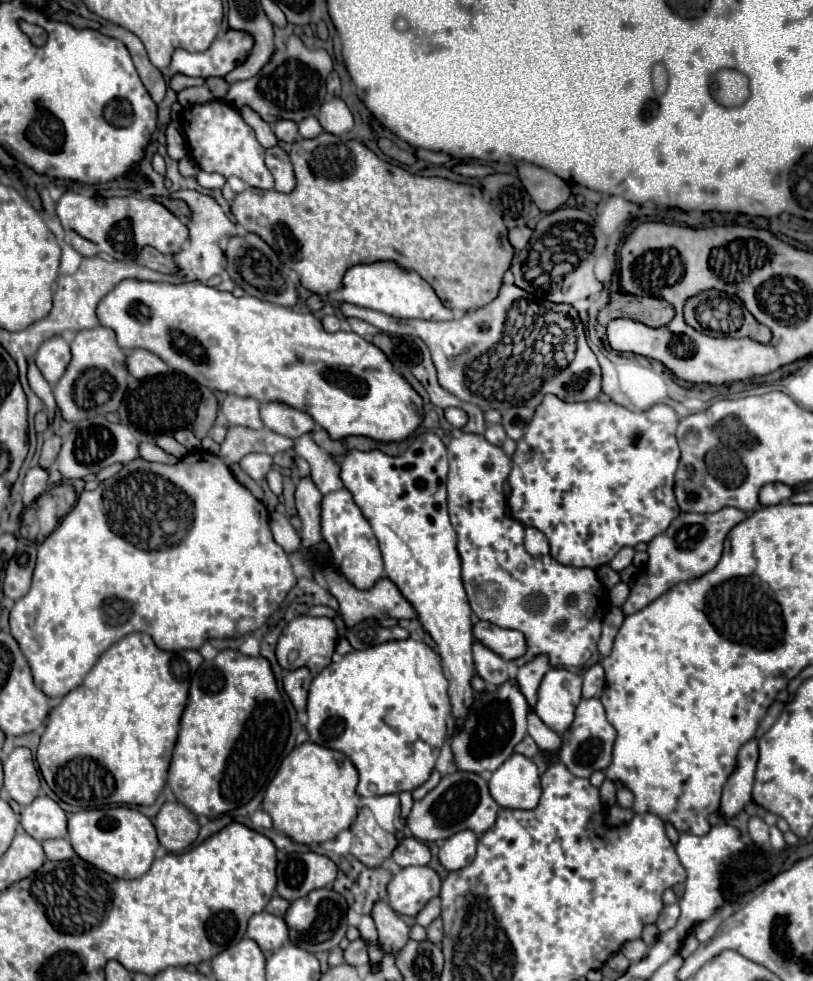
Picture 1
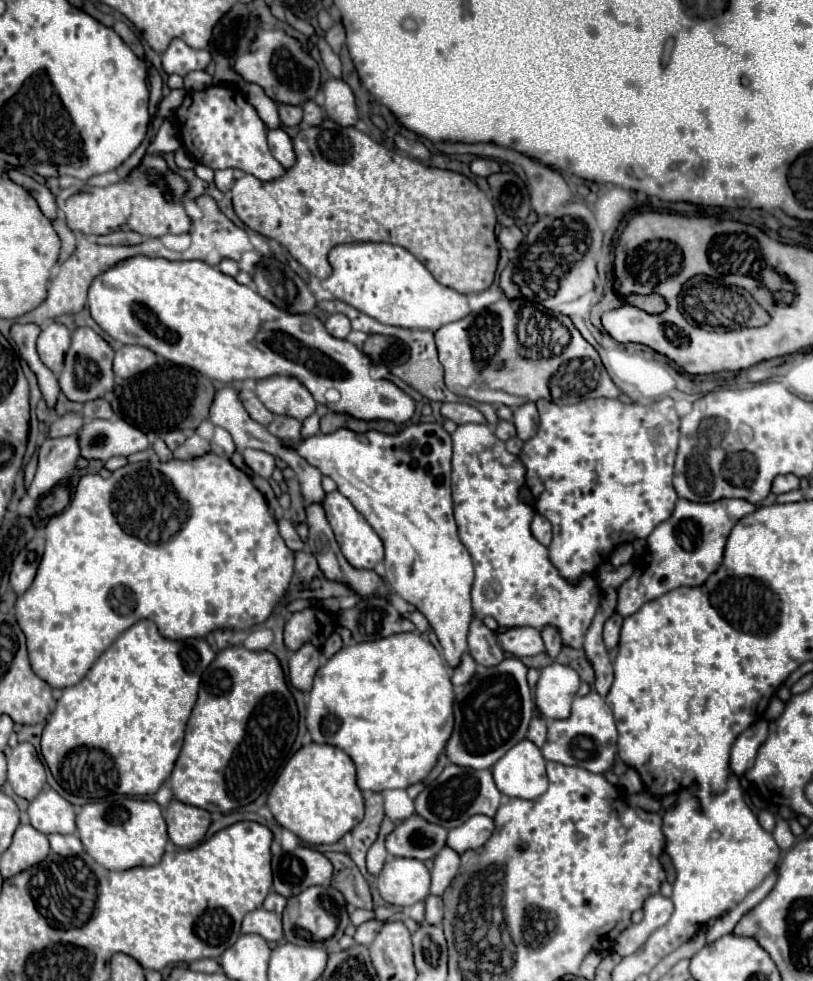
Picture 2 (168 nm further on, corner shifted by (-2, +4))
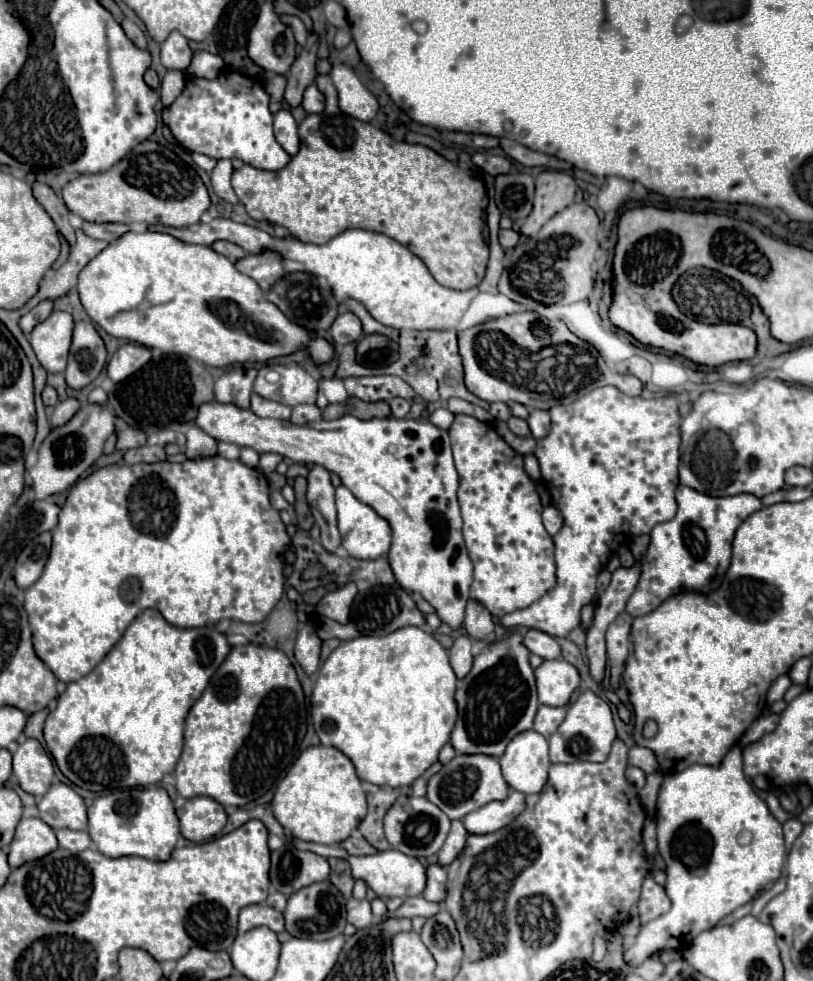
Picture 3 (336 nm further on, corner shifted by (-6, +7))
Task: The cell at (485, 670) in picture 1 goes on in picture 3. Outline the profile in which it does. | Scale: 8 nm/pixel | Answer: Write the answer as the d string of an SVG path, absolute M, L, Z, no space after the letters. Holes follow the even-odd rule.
M469 601L463 627L467 629L469 637L473 637L475 641L495 643L495 623L493 623L493 615L487 613L487 609L483 605L479 605L477 601Z

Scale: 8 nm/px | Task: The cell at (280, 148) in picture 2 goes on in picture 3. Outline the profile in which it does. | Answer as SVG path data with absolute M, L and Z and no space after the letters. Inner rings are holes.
M285 109L275 113L273 129L275 129L277 143L287 151L287 155L293 157L299 151L299 137L297 137L297 123L291 117L291 113Z

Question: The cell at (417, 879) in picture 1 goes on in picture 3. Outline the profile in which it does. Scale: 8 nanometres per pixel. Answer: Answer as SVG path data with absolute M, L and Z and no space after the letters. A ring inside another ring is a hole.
M381 851L369 857L351 857L349 859L351 869L353 869L353 877L355 879L365 879L367 885L385 899L391 897L415 897L421 895L425 885L427 885L427 869L419 863L419 859L415 857L407 857L405 853L399 851Z

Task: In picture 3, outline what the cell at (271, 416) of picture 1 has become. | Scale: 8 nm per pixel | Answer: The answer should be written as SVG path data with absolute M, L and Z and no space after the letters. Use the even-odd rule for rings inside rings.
M297 363L264 364L255 379L255 393L265 399L295 407L301 403L315 403L317 381ZM277 365L277 372L270 374L267 366Z

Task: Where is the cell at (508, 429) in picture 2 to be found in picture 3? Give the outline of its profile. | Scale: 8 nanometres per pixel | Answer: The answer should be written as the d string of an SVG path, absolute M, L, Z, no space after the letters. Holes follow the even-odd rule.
M511 417L509 421L507 421L507 427L515 433L515 435L519 435L519 437L529 437L531 433L529 433L529 427L527 427L527 421L525 419L519 419L519 417Z

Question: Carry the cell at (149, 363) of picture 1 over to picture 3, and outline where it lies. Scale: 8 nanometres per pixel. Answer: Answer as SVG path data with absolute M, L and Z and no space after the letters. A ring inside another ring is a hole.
M125 343L109 359L107 375L113 381L123 381L125 377L129 377L135 371L139 371L149 359L151 359L151 351L147 347L135 345L135 343Z

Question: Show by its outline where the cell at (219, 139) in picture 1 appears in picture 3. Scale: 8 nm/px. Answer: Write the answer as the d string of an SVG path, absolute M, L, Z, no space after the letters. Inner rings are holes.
M225 71L213 81L189 79L177 101L163 109L163 121L187 151L203 153L217 161L241 159L257 169L279 171L291 159L273 137L273 113L269 111L265 89L235 71Z

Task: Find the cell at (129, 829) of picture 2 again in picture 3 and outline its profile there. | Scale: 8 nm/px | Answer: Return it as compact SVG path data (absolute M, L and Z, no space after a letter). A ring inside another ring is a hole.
M137 787L115 791L97 797L87 809L89 825L87 831L97 851L105 857L145 857L151 861L167 861L179 839L179 819L175 815L173 803L165 789L161 787Z

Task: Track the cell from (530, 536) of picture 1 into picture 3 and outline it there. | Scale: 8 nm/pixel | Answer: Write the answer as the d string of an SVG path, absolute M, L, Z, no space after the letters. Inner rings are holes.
M545 507L543 509L543 525L549 535L555 535L563 527L563 517L555 507Z

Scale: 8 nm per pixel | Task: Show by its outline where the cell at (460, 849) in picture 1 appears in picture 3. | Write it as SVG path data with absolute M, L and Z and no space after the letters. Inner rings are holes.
M515 791L507 797L507 801L491 801L481 809L471 811L463 819L463 825L469 835L487 835L499 831L507 827L523 811L523 801L525 795Z

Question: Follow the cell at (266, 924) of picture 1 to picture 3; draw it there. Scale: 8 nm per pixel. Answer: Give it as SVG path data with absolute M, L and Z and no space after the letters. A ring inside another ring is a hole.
M247 905L245 909L241 909L239 913L239 931L249 931L255 927L269 927L275 933L285 931L285 923L283 923L283 913L279 913L277 909L271 909L267 905Z

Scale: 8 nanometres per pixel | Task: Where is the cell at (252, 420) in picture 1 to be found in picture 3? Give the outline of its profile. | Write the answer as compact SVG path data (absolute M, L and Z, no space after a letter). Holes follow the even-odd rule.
M257 393L251 395L251 411L257 417L273 417L273 419L289 419L289 415L291 415L291 407L263 399Z

